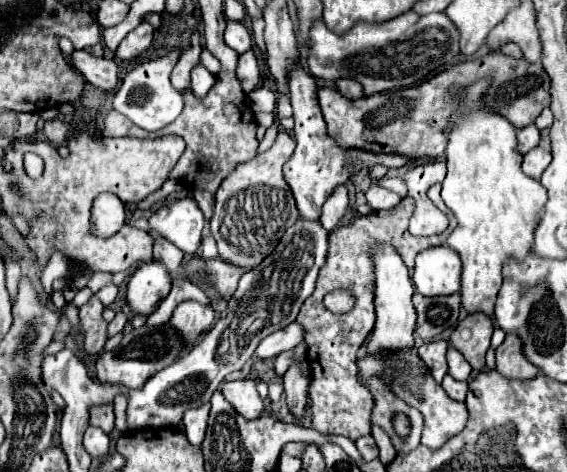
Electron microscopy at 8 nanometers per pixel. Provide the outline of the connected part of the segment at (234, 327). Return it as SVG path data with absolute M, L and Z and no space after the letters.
M295 222L283 234L275 252L241 276L235 294L227 302L227 316L215 322L203 342L195 344L191 354L151 376L141 390L129 390L127 428L177 426L189 408L199 408L211 400L227 374L243 368L265 336L291 324L303 300L315 290L315 278L327 254L327 236L329 232L319 222Z

